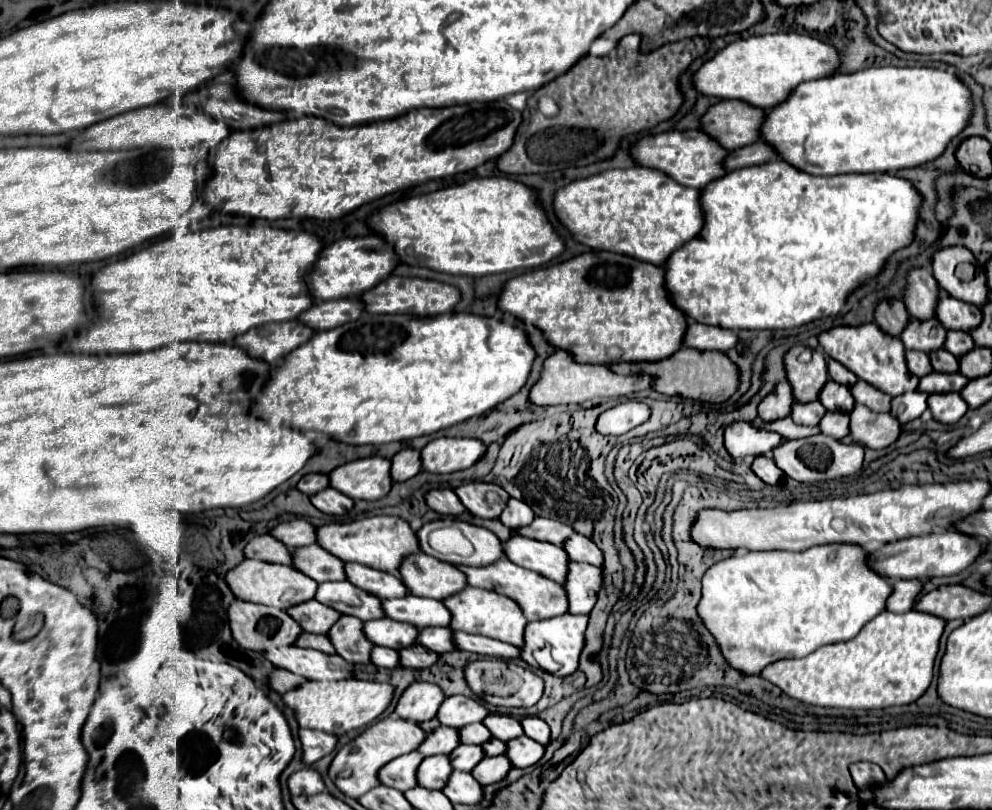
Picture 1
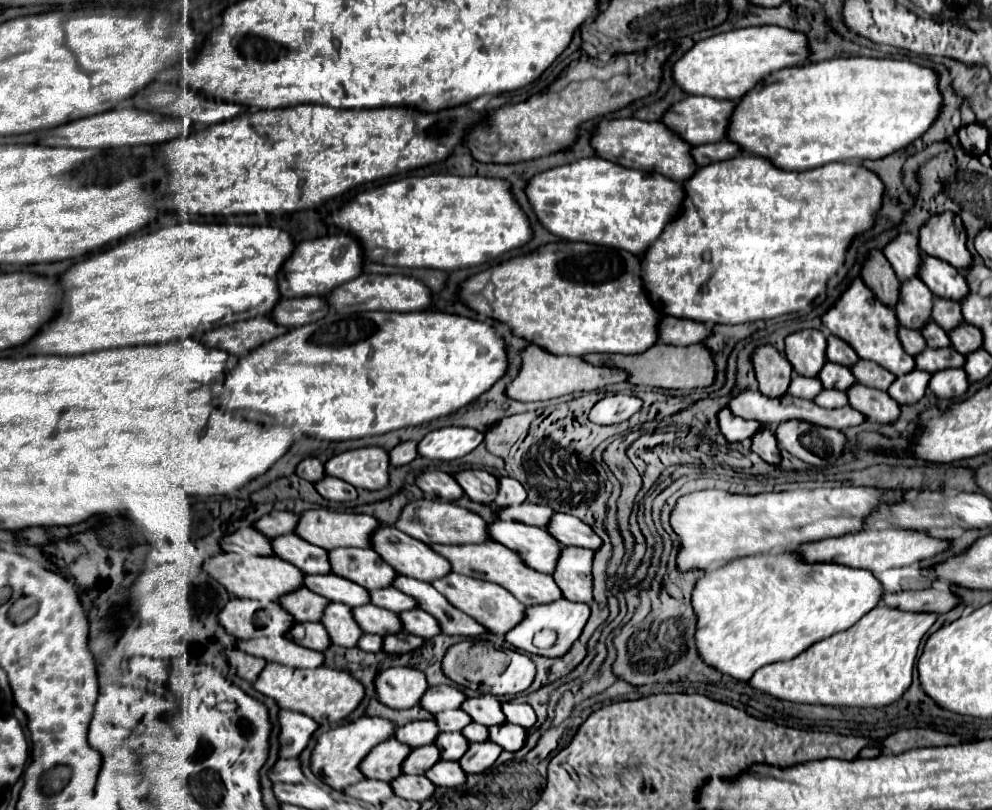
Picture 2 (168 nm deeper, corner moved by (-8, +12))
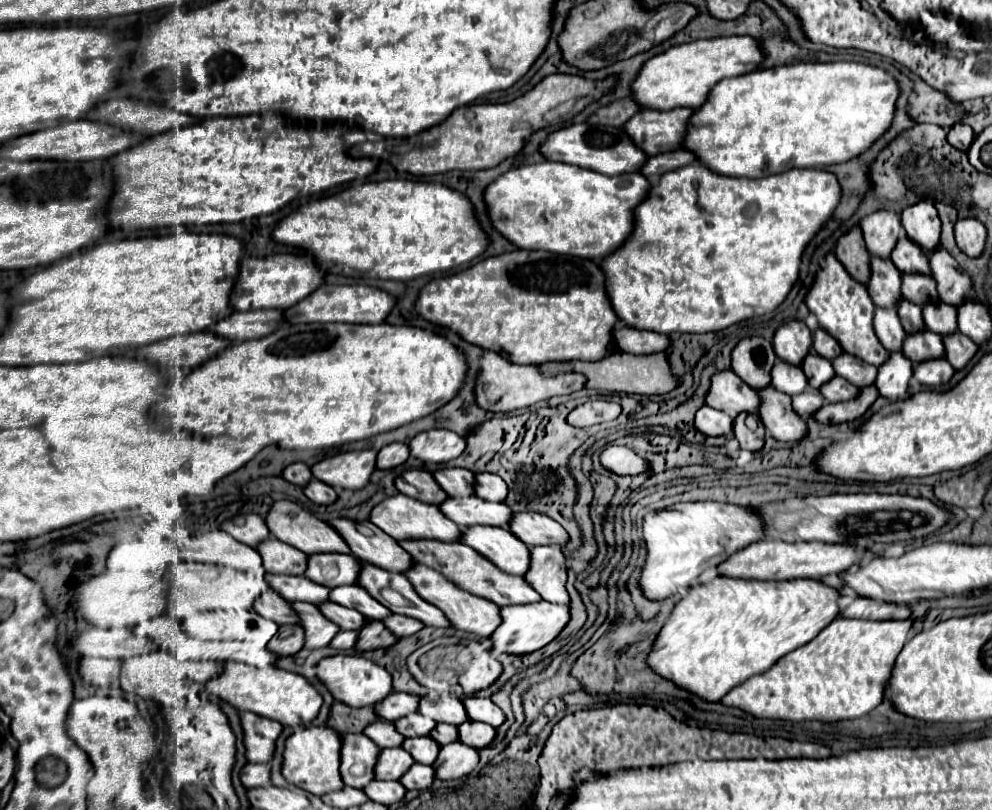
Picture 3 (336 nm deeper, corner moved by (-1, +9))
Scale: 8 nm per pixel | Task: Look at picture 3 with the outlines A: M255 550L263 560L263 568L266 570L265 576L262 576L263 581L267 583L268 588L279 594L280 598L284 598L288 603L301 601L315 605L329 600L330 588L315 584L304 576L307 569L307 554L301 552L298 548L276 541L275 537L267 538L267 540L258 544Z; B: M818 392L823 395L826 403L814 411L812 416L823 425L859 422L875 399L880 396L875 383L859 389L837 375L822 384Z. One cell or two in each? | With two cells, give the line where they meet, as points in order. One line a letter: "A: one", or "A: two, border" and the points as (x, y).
A: two, border (266, 572), (285, 573), (303, 575)
B: two, border (859, 389), (851, 399), (826, 403)

